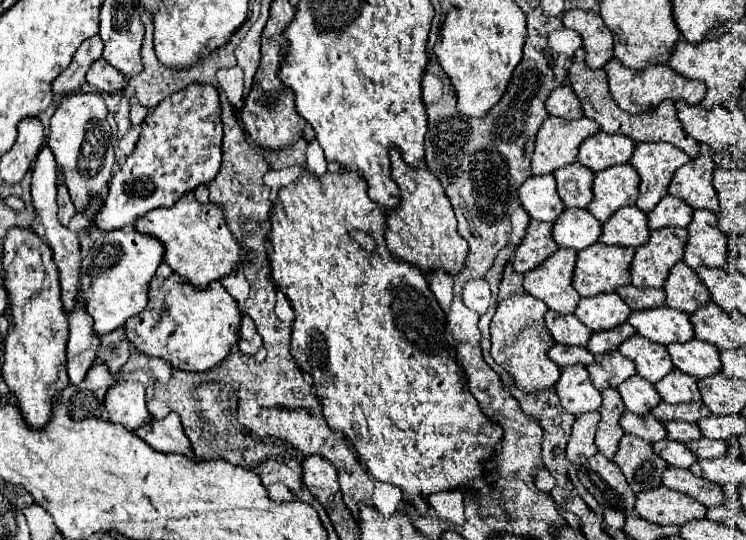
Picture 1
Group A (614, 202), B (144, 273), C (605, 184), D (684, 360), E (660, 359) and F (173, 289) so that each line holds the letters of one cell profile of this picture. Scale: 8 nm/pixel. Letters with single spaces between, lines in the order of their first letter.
A C
B
D
E
F

